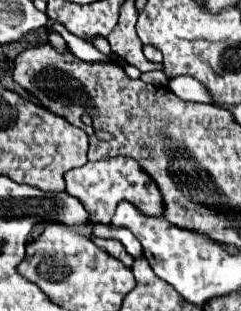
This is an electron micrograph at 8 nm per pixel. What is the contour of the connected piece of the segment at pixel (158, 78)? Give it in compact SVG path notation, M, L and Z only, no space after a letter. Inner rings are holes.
M154 70L154 72L144 72L140 78L142 78L144 82L148 82L148 84L154 84L154 86L166 86L166 84L168 84L168 78L166 78L160 70Z

